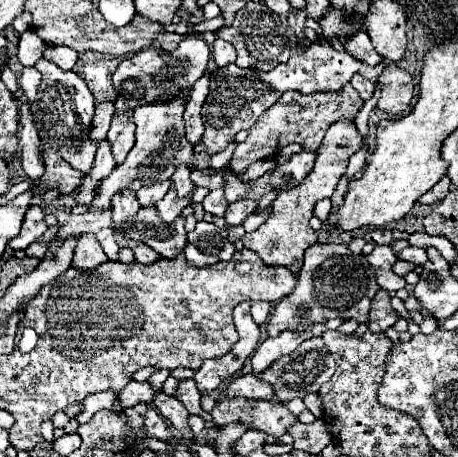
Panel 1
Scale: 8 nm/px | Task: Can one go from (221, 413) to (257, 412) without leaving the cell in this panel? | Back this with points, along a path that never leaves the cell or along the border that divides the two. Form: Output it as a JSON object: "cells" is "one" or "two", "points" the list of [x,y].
{"cells":"one","points":[[239,413]]}

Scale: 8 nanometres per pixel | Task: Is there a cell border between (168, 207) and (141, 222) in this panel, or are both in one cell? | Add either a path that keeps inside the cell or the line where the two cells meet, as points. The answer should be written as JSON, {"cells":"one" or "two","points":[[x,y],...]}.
{"cells":"two","points":[[155,206],[158,210],[158,215],[162,218],[162,221],[164,221],[164,223],[172,224],[181,215]]}

